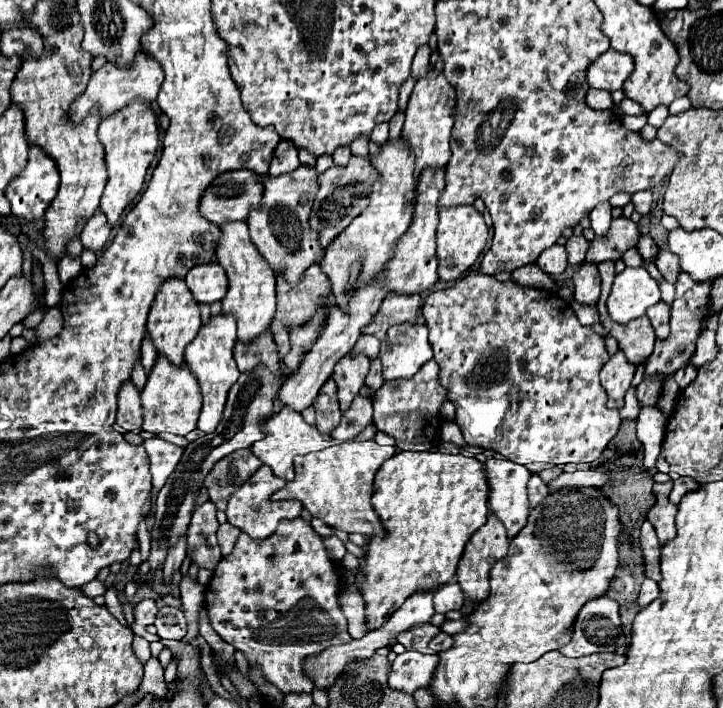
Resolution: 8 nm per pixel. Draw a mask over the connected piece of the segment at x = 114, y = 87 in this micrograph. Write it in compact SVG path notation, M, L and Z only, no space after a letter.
M137 52L137 60L133 62L133 68L117 68L115 64L107 62L101 70L97 70L97 72L91 74L85 92L79 94L73 100L73 104L69 108L69 122L77 126L91 112L97 112L101 118L105 118L105 116L109 116L113 112L119 112L121 108L125 108L133 100L143 100L143 102L151 104L151 102L157 100L161 84L163 84L161 66L155 60L147 58L143 52Z

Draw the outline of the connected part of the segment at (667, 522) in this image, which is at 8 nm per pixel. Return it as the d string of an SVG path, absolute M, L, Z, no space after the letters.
M673 482L655 484L653 492L655 492L655 498L657 498L657 504L647 514L647 520L657 530L657 538L659 538L661 544L665 544L665 542L675 538L675 514L677 514L677 506L669 502L671 486L673 486Z

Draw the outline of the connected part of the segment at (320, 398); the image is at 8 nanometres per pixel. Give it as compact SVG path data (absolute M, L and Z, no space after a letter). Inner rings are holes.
M329 378L321 386L321 390L319 390L319 394L313 402L313 408L317 412L317 424L315 424L317 430L321 434L331 434L331 430L341 420L341 410L339 410L339 400L337 400L337 386L335 386L333 378Z

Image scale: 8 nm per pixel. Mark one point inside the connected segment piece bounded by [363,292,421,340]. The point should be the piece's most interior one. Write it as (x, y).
(396, 308)

